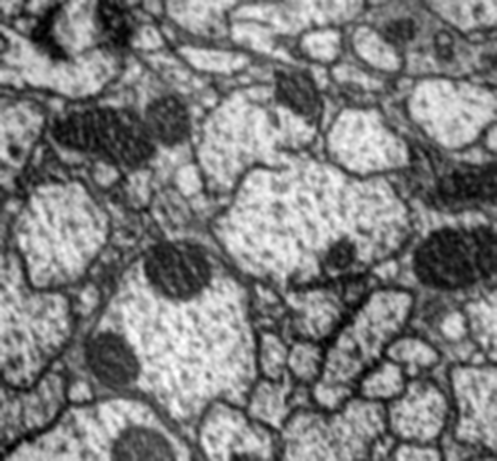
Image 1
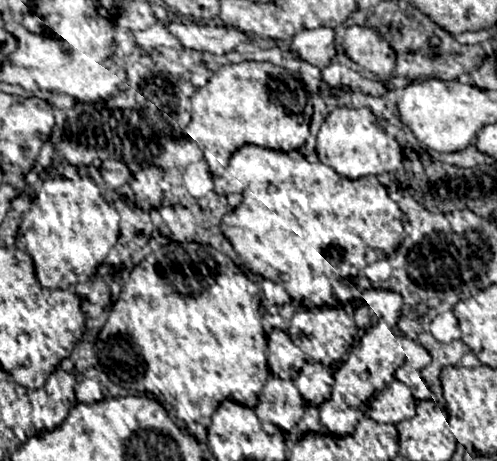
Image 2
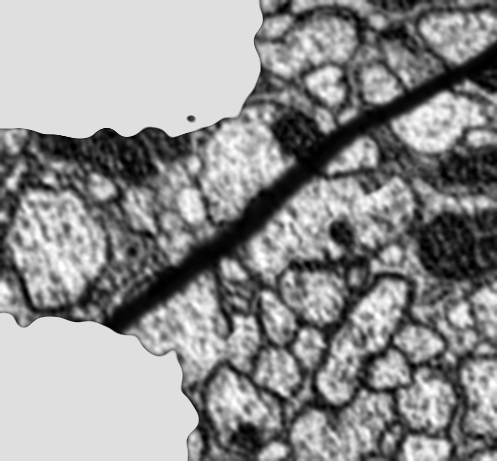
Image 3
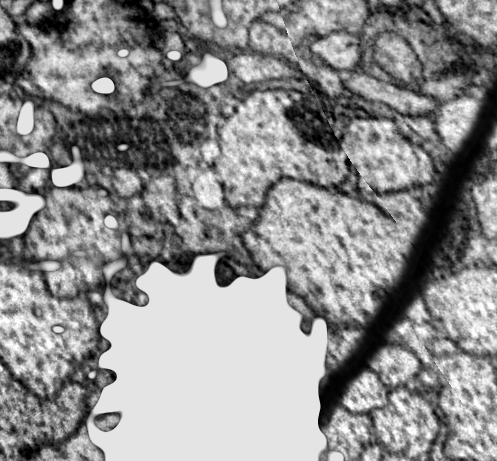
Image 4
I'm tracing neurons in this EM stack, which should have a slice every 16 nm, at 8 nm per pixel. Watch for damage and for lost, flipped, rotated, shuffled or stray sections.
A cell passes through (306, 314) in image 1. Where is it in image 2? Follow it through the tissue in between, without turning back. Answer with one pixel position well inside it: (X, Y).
(324, 334)

